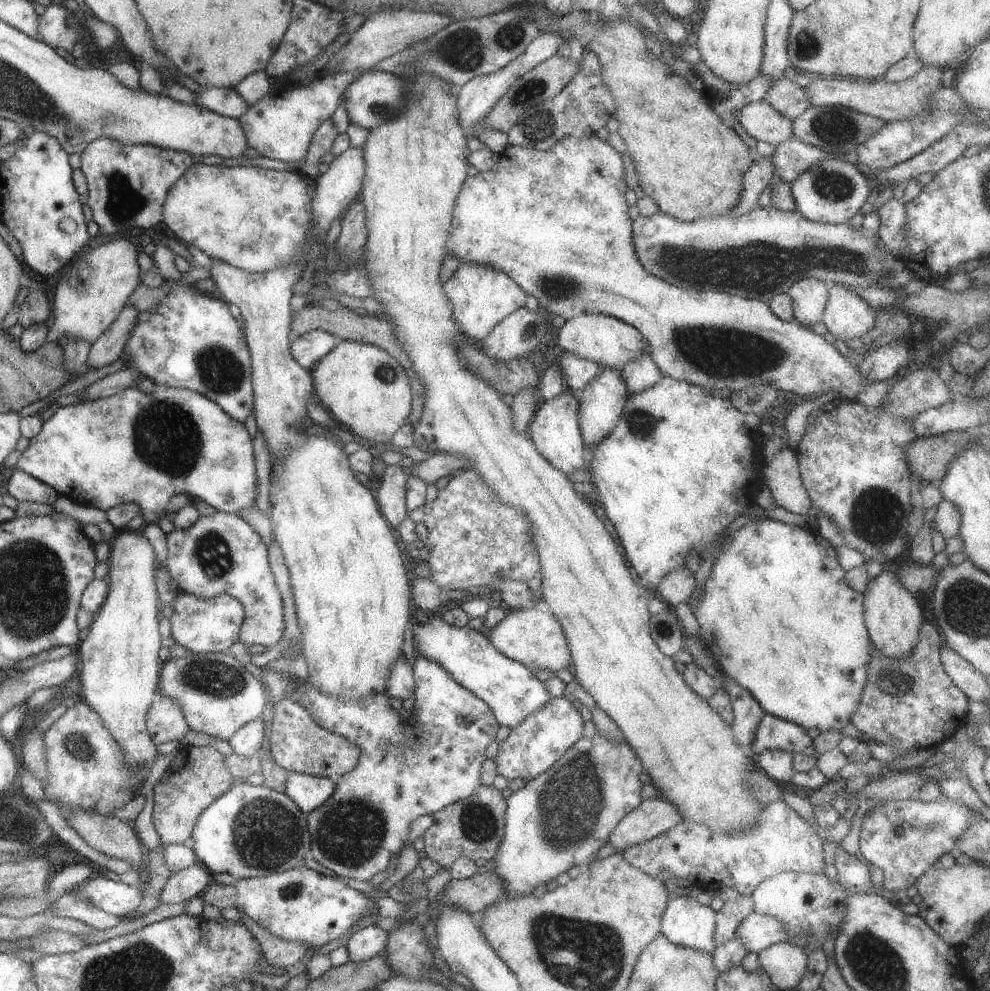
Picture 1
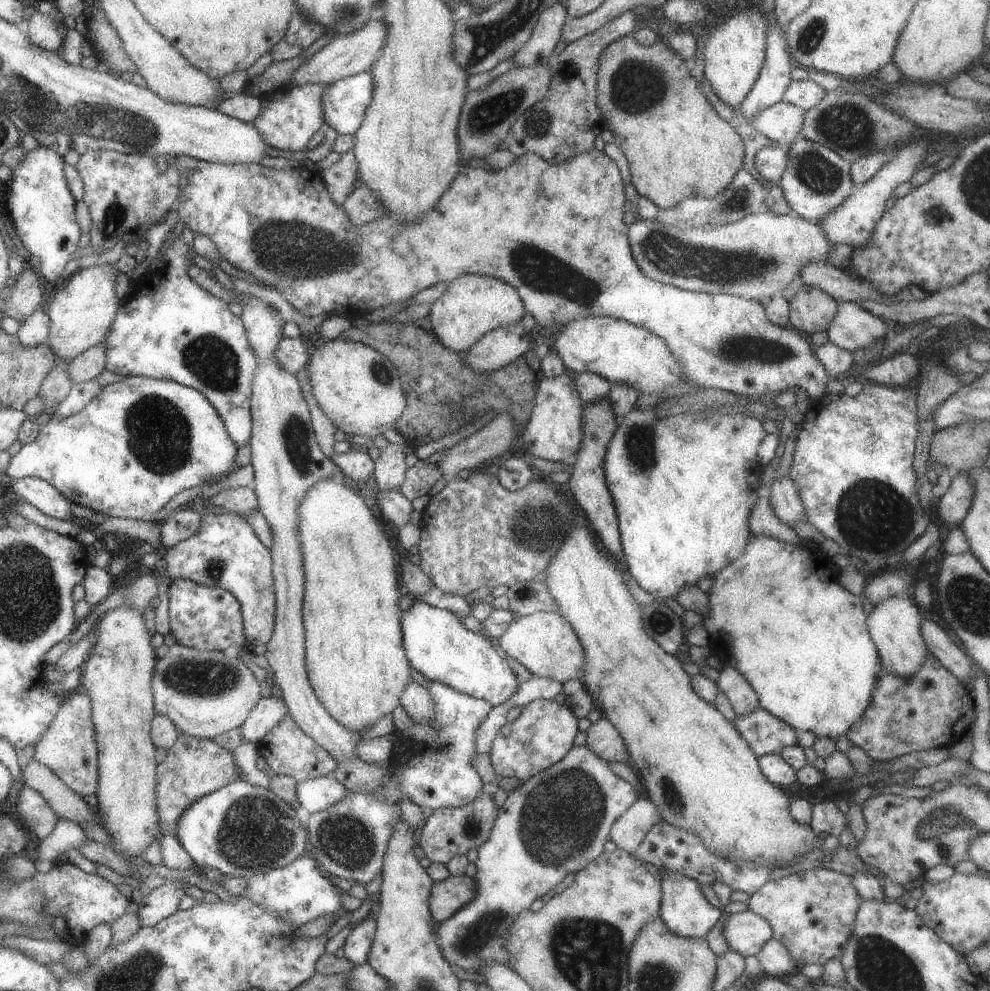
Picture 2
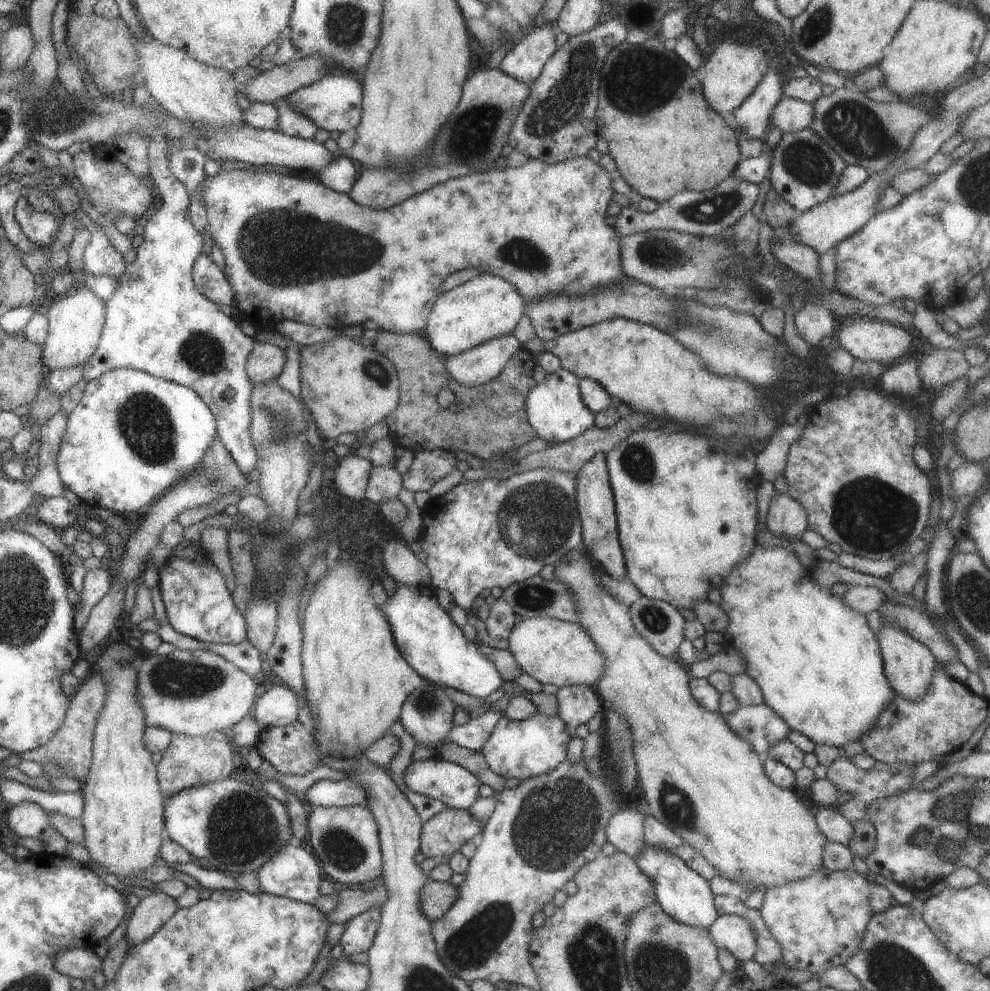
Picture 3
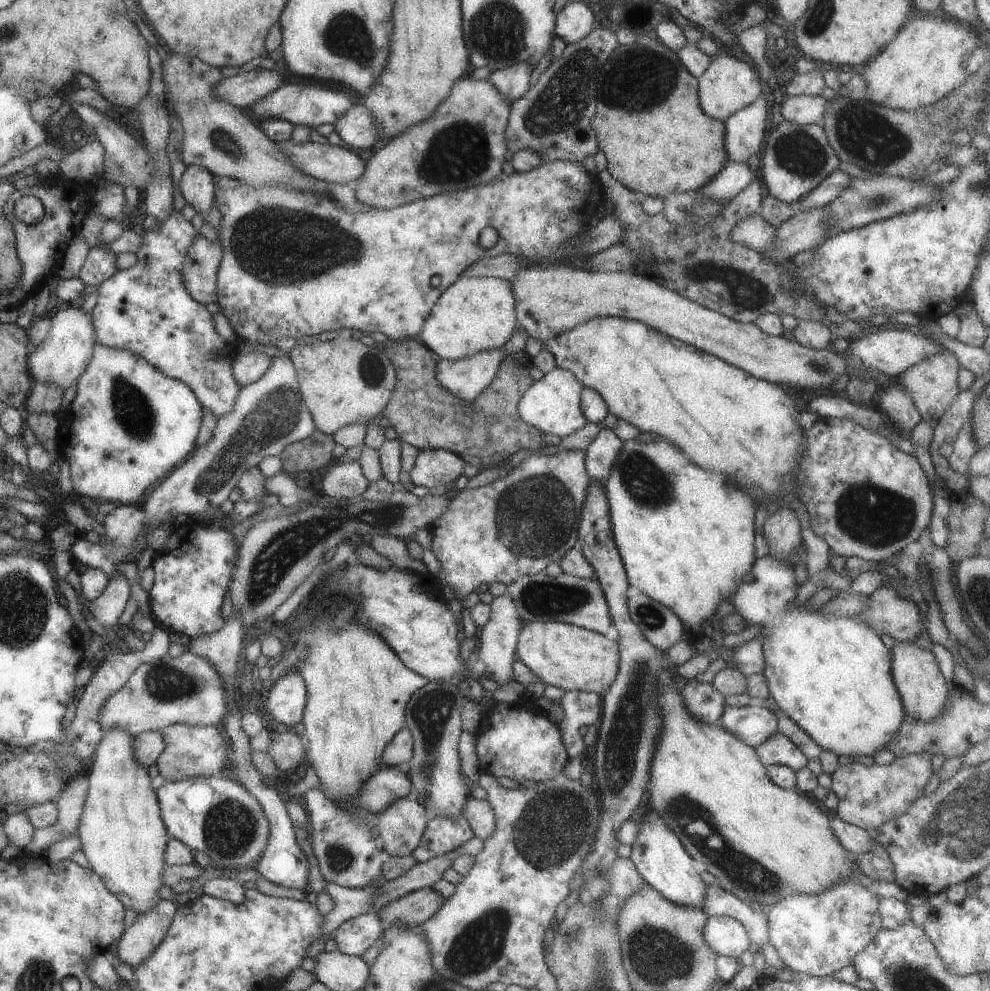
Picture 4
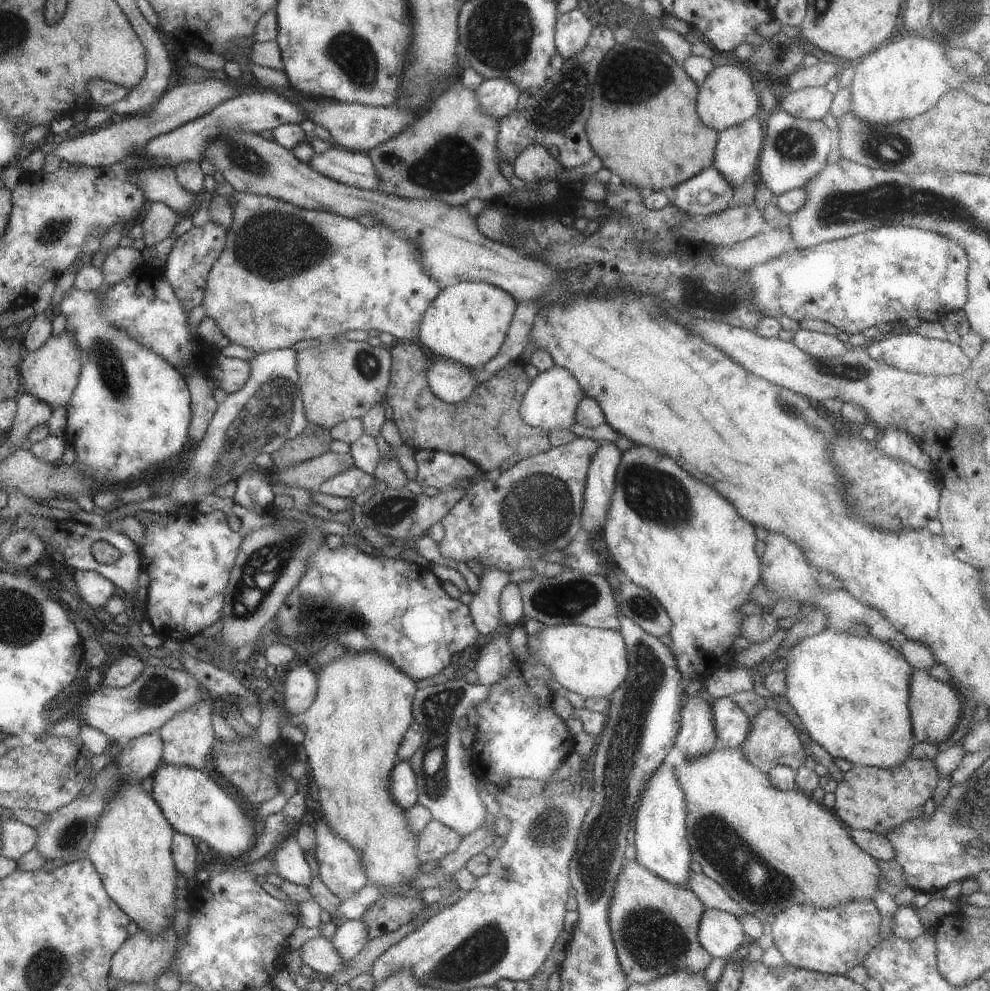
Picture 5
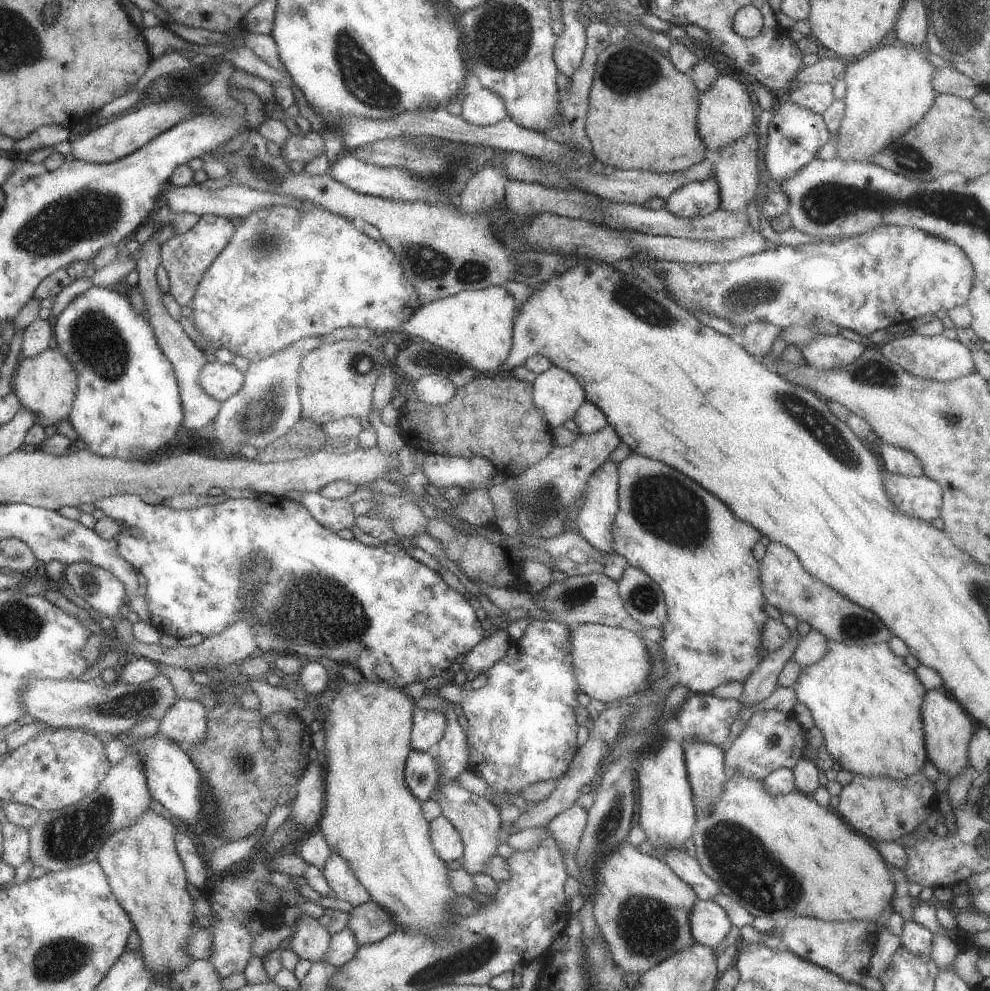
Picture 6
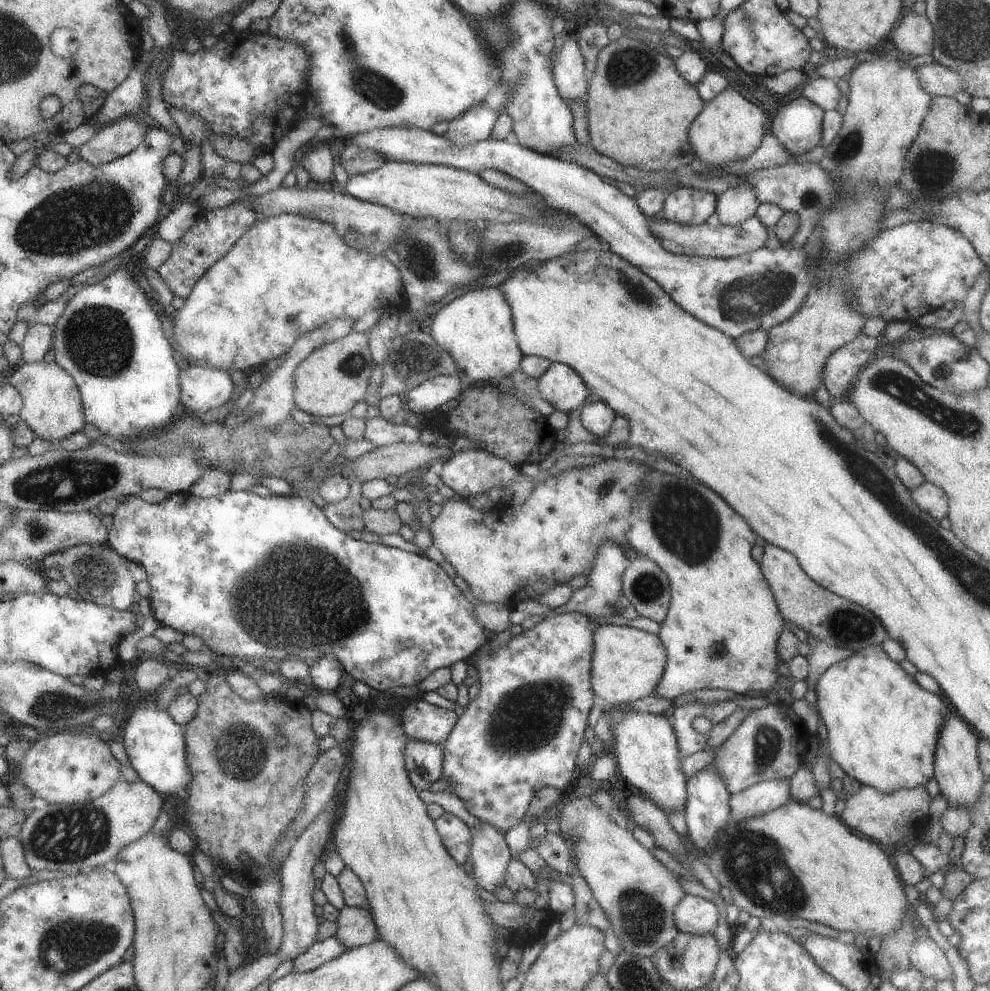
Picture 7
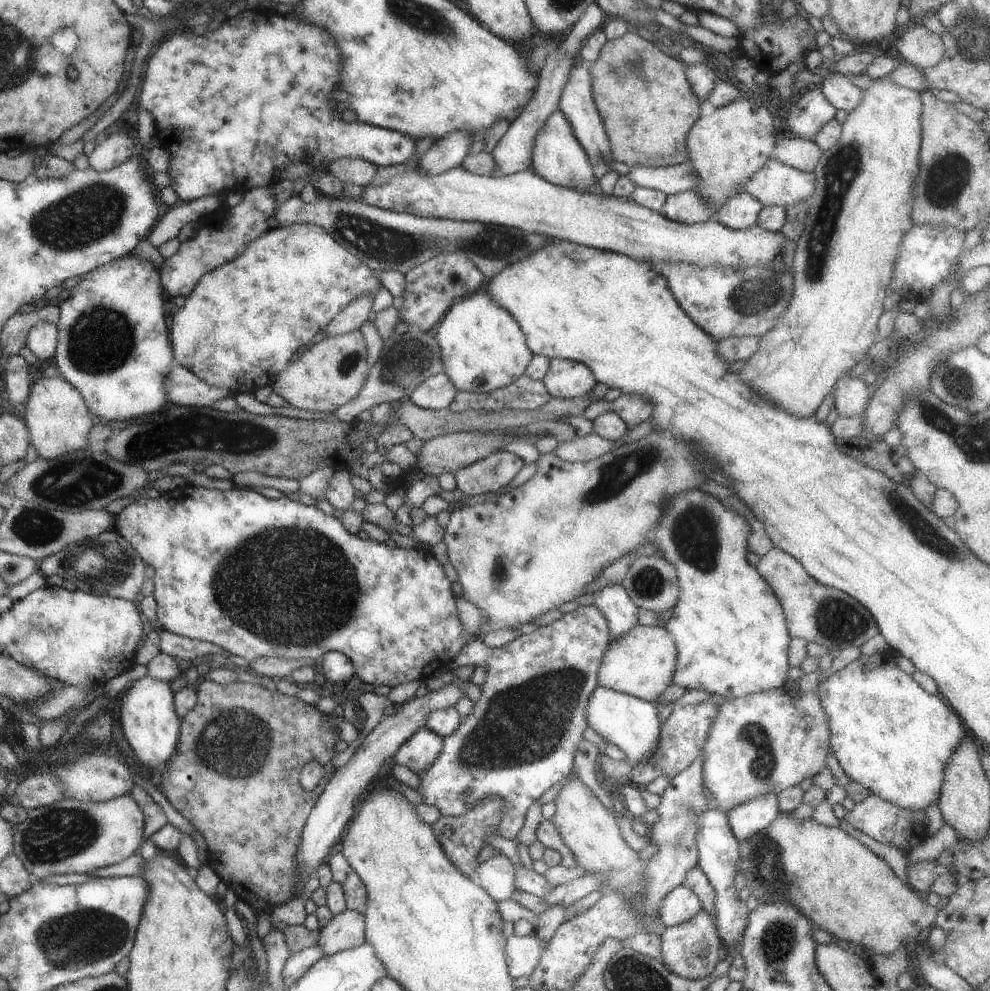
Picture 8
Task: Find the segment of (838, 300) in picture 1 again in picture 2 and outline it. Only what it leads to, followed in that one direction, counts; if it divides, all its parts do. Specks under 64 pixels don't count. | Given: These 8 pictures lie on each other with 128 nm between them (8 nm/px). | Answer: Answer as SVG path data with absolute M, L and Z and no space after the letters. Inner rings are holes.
M838 301L836 311L825 330L825 334L827 334L828 341L831 344L853 353L857 349L873 347L878 340L886 342L891 338L893 332L885 325L882 318L863 310L853 301Z

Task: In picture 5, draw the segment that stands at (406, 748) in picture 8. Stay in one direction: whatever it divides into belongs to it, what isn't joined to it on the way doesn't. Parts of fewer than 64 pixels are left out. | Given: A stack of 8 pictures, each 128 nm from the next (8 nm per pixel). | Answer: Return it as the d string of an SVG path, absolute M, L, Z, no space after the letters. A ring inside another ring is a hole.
M407 760L399 761L391 768L391 774L389 774L389 794L391 794L391 800L405 809L417 801L417 786L415 786L415 770L411 762Z

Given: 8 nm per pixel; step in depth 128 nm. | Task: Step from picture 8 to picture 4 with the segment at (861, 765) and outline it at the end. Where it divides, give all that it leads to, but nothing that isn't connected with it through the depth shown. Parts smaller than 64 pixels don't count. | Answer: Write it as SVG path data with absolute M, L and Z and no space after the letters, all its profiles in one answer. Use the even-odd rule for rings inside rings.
M767 553L763 558L753 560L751 568L741 576L728 599L746 626L760 625L757 636L761 638L763 670L759 674L767 682L767 696L779 712L783 712L823 751L837 757L872 758L875 752L894 740L903 720L901 700L891 682L891 654L879 635L857 620L856 615L831 618L817 608L813 610L808 603L788 608L788 602L795 599L796 588L793 566Z

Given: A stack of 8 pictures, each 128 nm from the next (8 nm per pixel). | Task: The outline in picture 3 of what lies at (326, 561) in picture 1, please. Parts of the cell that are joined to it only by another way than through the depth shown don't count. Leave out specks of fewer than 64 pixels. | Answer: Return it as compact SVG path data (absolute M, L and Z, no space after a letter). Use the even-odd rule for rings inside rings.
M348 551L347 558L343 560L335 560L327 572L323 574L323 578L315 584L311 596L309 596L309 602L307 602L307 608L303 612L303 622L301 622L301 634L302 643L300 648L301 657L301 668L302 668L302 679L304 684L304 699L307 703L308 711L312 718L312 732L315 742L322 752L325 762L330 765L337 765L337 759L357 759L363 754L363 752L374 744L376 740L379 740L383 735L389 732L389 726L396 720L400 713L400 708L410 692L413 692L418 686L424 685L427 680L420 677L406 662L403 657L399 654L397 647L393 644L392 634L388 627L383 614L379 612L377 604L373 602L373 598L367 594L369 590L369 578L357 568L357 564L353 562L356 560L353 555L349 556L351 551Z

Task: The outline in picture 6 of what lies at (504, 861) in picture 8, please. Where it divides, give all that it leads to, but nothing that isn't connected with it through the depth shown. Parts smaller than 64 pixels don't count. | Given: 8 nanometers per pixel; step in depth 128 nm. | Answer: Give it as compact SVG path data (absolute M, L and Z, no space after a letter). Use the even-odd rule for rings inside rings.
M440 775L434 790L440 790L440 795L435 800L440 806L440 814L457 829L462 838L463 850L460 858L462 869L469 875L483 873L486 861L496 855L495 848L500 843L497 836L500 826L498 808L485 798L460 788L453 780L442 782Z

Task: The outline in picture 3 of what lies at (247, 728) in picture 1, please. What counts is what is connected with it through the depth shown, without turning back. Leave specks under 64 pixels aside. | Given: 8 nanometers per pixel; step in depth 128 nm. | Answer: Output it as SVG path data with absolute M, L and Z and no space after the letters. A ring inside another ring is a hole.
M283 683L269 687L258 696L249 716L262 729L294 723L300 709L300 698Z

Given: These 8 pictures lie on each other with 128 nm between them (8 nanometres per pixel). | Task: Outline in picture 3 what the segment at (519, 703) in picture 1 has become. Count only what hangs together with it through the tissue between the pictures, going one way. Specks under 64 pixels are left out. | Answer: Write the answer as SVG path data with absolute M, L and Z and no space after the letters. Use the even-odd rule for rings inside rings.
M397 585L387 600L381 604L381 612L389 622L392 638L403 660L427 682L436 686L455 688L478 698L502 686L503 681L495 666L481 656L474 642L467 642L436 599L428 586Z

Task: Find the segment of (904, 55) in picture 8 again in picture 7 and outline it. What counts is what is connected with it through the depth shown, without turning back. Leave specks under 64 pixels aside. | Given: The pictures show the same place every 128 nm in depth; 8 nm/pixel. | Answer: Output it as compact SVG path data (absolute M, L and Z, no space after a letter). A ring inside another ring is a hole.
M904 10L896 25L891 29L891 40L895 48L908 55L919 56L932 53L933 27L927 17Z

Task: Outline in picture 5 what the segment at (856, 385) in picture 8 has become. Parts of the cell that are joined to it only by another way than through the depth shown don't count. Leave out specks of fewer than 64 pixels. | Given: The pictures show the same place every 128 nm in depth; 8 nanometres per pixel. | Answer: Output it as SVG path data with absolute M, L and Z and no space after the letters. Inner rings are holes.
M798 329L790 341L799 349L815 358L841 356L850 346L838 336L817 331Z

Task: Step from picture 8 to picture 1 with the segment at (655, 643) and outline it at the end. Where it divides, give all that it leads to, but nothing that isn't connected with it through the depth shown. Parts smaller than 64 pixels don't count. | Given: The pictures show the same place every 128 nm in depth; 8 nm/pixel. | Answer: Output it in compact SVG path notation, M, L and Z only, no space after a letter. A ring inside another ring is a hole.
M535 606L532 609L512 609L499 624L490 629L482 629L481 632L503 657L520 662L530 671L535 668L545 668L553 674L570 668L570 650L561 625L552 612L543 606Z

